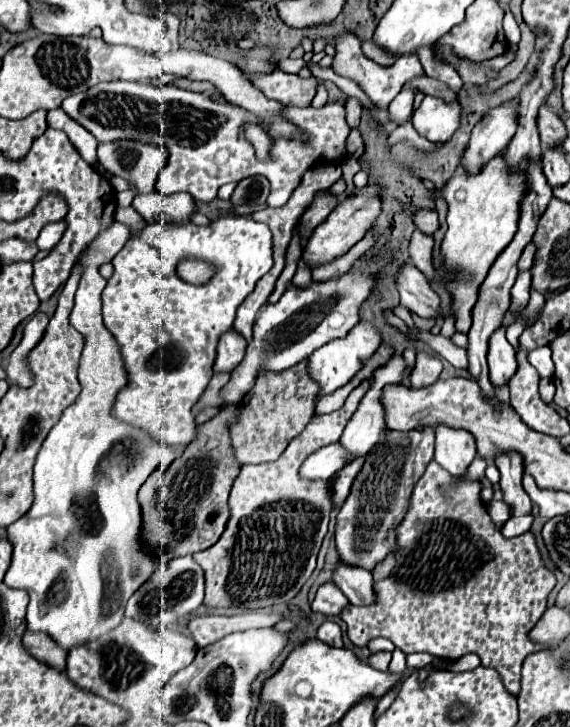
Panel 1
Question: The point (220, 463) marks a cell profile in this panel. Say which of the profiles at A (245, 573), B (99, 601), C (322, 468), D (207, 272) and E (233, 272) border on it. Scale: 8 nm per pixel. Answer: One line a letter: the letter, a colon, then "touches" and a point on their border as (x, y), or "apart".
A: touches (229, 515)
B: touches (143, 540)
C: apart
D: apart
E: touches (195, 437)

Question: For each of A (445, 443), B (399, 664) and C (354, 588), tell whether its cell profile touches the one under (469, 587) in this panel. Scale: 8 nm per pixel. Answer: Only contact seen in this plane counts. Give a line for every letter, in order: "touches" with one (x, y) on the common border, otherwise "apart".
A: touches (446, 470)
B: touches (401, 650)
C: touches (374, 592)

